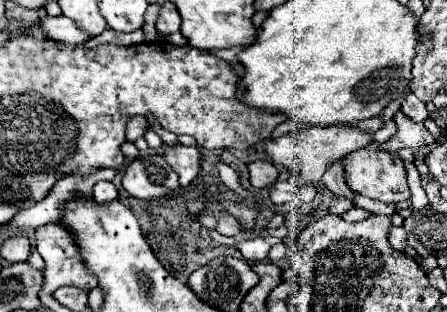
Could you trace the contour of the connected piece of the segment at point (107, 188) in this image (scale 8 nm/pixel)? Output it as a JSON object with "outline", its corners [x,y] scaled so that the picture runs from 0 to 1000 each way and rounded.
{"outline":[[[217,583],[208,603],[208,635],[217,654],[253,647],[262,635],[262,603],[248,583]]]}

